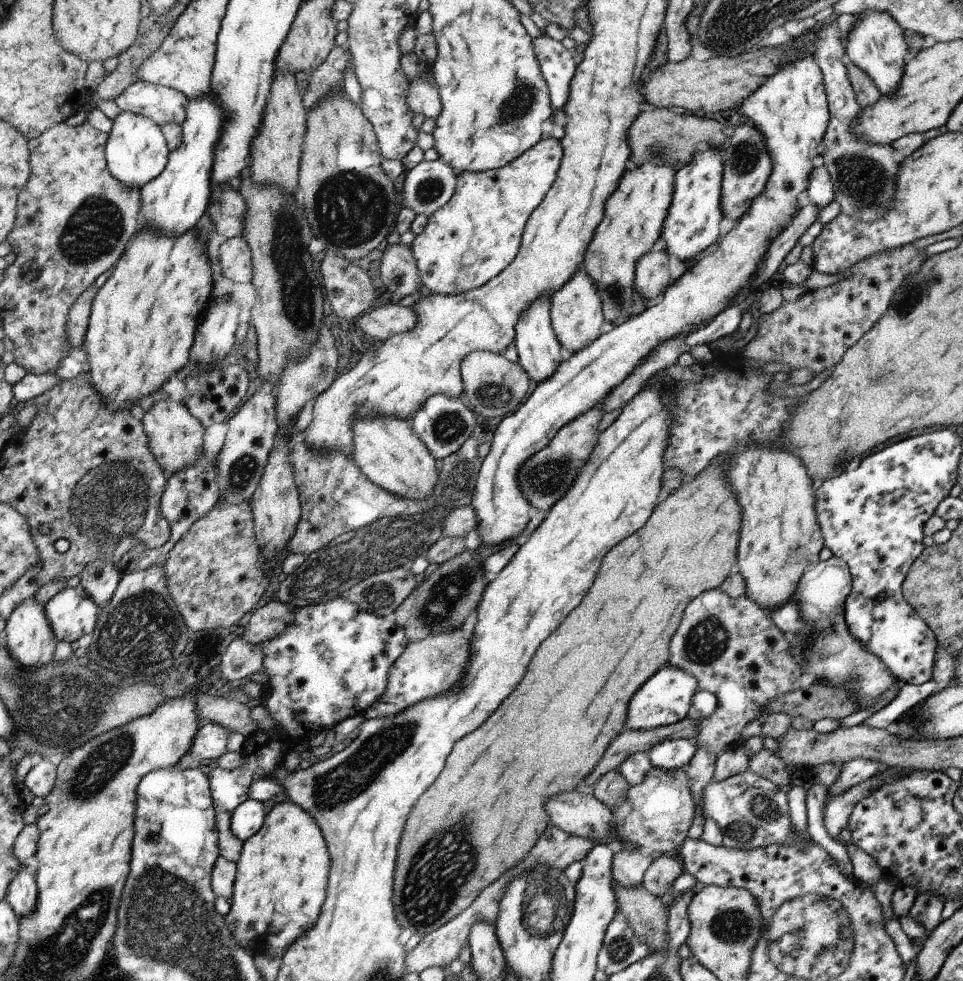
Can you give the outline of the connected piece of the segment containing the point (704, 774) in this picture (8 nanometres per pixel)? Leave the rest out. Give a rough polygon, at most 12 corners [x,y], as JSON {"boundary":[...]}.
{"boundary":[[697,748],[686,774],[697,816],[702,815],[702,790],[714,776],[717,756]]}

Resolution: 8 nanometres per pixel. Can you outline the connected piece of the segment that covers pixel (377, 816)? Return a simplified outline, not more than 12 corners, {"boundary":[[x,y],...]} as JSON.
{"boundary":[[656,378],[477,604],[458,692],[274,778],[338,856],[396,856],[456,740],[646,524]]}

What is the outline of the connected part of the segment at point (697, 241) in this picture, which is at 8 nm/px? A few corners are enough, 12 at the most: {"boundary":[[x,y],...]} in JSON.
{"boundary":[[701,148],[674,178],[661,237],[684,263],[716,242],[724,172]]}

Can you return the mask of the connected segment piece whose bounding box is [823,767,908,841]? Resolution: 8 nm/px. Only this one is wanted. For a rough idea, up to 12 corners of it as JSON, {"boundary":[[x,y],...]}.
{"boundary":[[887,767],[827,798],[824,828],[834,840],[846,828],[862,798],[886,782],[898,780],[908,769]]}

